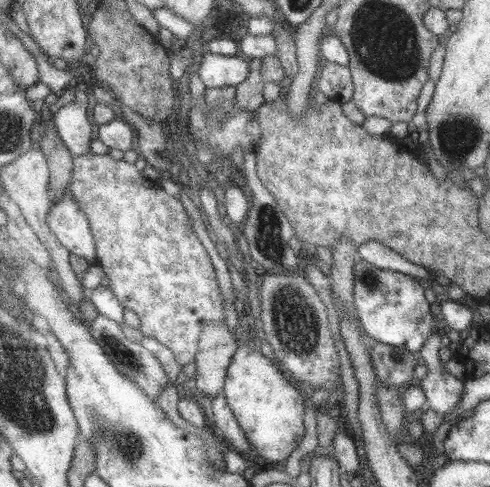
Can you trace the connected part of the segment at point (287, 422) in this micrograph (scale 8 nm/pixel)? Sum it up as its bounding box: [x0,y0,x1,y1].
[223,342,307,465]

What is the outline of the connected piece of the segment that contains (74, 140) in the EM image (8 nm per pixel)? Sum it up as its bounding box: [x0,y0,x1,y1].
[54,101,93,156]

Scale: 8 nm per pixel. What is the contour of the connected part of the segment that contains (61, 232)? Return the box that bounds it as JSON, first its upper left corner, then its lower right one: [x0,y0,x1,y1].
[47,194,96,263]

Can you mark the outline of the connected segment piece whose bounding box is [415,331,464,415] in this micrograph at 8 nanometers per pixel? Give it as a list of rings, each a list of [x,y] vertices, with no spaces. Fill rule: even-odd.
[[[439,331],[431,334],[417,353],[424,360],[427,375],[415,382],[425,394],[426,408],[440,415],[449,414],[449,410],[453,412],[457,408],[457,403],[462,400],[464,388],[463,381],[450,374],[439,358],[442,334]]]

